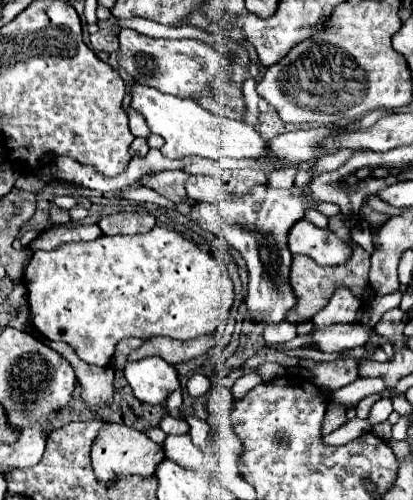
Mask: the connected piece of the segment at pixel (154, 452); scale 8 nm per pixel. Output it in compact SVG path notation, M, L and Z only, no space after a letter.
M108 425L98 433L92 445L92 465L94 473L102 483L108 483L114 475L142 475L148 477L154 473L156 465L164 459L164 449L148 439L142 431L136 431L126 425Z

